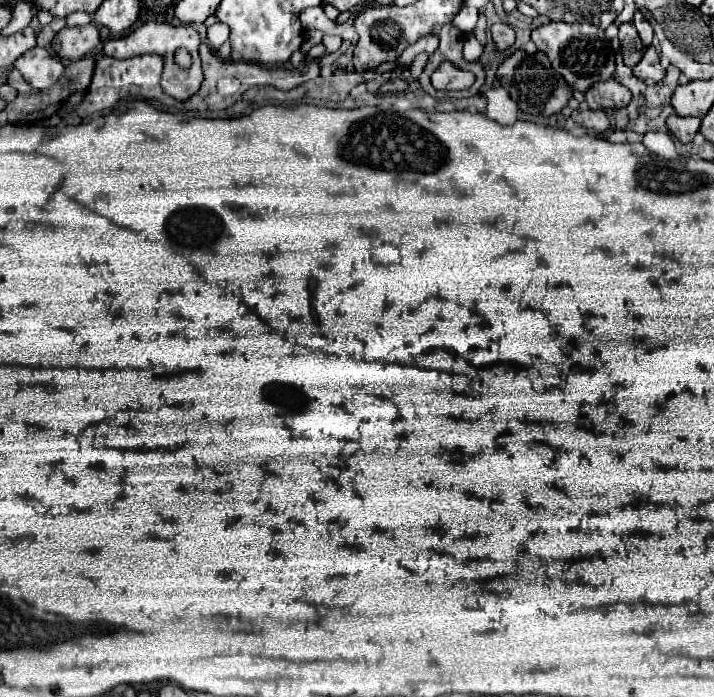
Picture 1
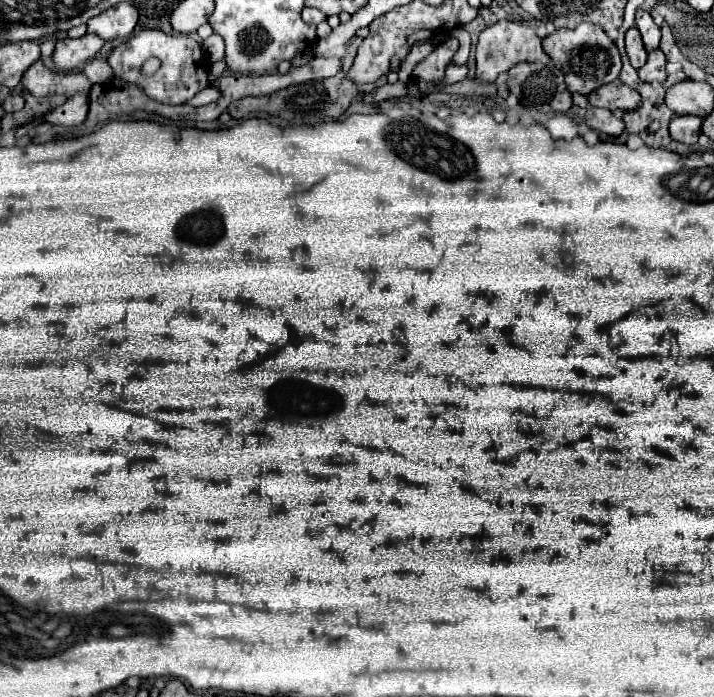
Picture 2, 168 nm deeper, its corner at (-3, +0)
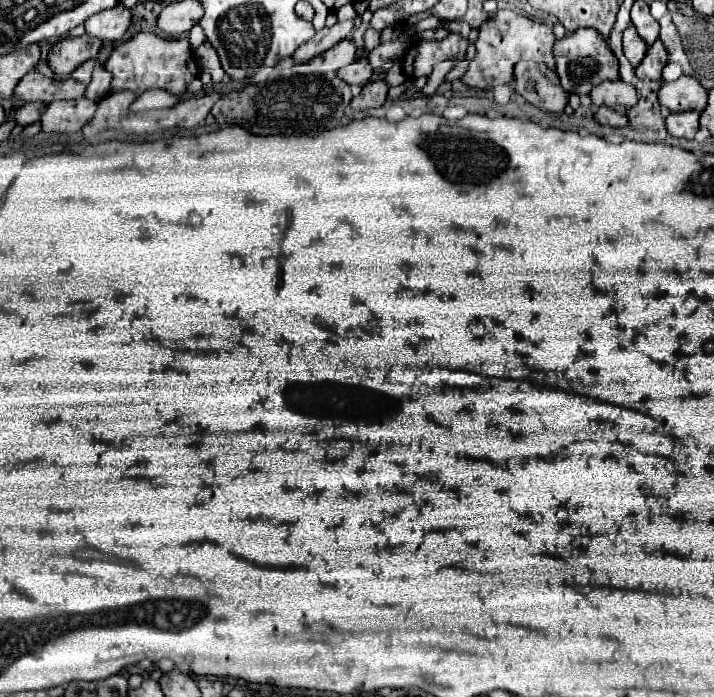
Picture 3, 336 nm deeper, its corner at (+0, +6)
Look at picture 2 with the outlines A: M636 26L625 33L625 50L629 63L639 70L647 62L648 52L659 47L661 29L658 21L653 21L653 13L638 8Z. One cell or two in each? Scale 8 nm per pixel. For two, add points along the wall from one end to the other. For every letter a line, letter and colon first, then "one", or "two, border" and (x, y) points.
A: two, border (636, 26), (643, 46), (648, 51)

